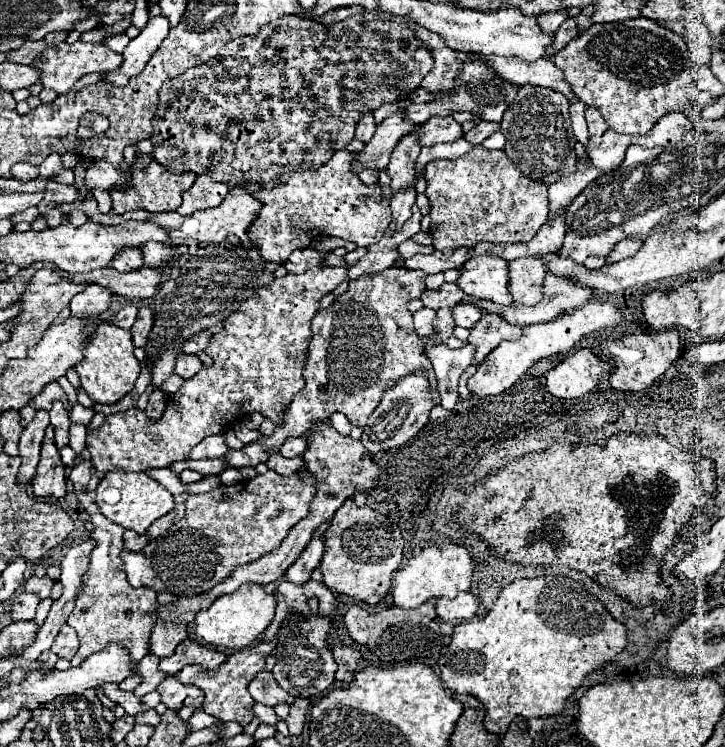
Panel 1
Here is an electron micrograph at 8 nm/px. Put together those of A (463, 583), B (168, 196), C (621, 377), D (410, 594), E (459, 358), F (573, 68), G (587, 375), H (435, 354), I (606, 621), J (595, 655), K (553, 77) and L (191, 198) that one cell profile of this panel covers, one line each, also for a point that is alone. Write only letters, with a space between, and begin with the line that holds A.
A D
B
C
E H
F
G
I J
K
L

